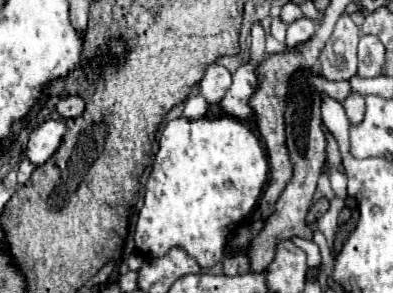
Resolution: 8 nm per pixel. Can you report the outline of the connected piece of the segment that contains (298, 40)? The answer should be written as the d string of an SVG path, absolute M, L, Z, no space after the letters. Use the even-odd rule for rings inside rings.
M301 17L289 25L285 43L289 49L295 49L295 47L303 45L305 41L309 41L309 37L313 37L313 33L315 33L315 23L307 17Z

